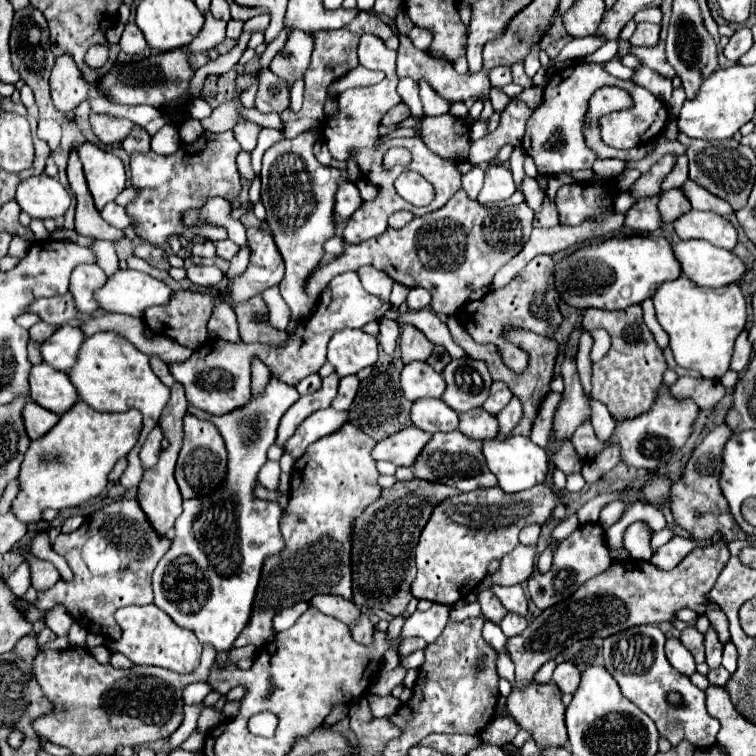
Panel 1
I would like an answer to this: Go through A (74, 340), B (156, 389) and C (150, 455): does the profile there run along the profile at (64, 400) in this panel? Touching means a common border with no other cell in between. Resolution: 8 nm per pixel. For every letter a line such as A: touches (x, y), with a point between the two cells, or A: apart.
A: touches (53, 367)
B: touches (73, 384)
C: apart

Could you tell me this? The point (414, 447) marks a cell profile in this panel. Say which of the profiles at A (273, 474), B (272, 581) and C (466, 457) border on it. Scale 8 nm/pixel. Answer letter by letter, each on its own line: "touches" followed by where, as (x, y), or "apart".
A: apart
B: touches (371, 452)
C: touches (421, 451)

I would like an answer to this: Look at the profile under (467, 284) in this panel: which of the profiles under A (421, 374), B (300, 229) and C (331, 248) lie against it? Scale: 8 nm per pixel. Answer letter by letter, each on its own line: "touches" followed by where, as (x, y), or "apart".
A: apart
B: touches (306, 284)
C: touches (336, 256)

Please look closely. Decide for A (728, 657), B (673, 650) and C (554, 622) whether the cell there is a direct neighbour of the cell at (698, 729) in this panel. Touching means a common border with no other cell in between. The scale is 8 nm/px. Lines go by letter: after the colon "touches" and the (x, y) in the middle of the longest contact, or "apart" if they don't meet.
A: apart
B: touches (671, 664)
C: touches (631, 627)

